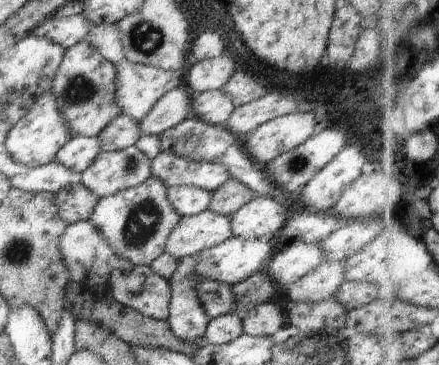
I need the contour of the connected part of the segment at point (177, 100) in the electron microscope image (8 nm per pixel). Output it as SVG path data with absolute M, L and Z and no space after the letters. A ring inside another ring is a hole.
M181 85L166 93L140 121L141 136L160 136L192 115L190 90Z

